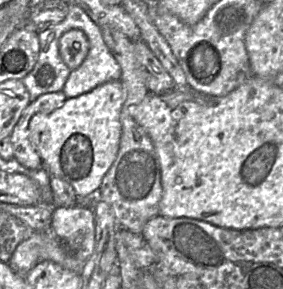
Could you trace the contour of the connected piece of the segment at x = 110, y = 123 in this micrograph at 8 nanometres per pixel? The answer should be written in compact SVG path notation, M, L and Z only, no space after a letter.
M109 81L89 92L67 98L50 113L36 113L29 121L29 137L43 160L43 167L50 176L70 183L82 200L97 196L103 177L117 156L123 102L121 81Z

